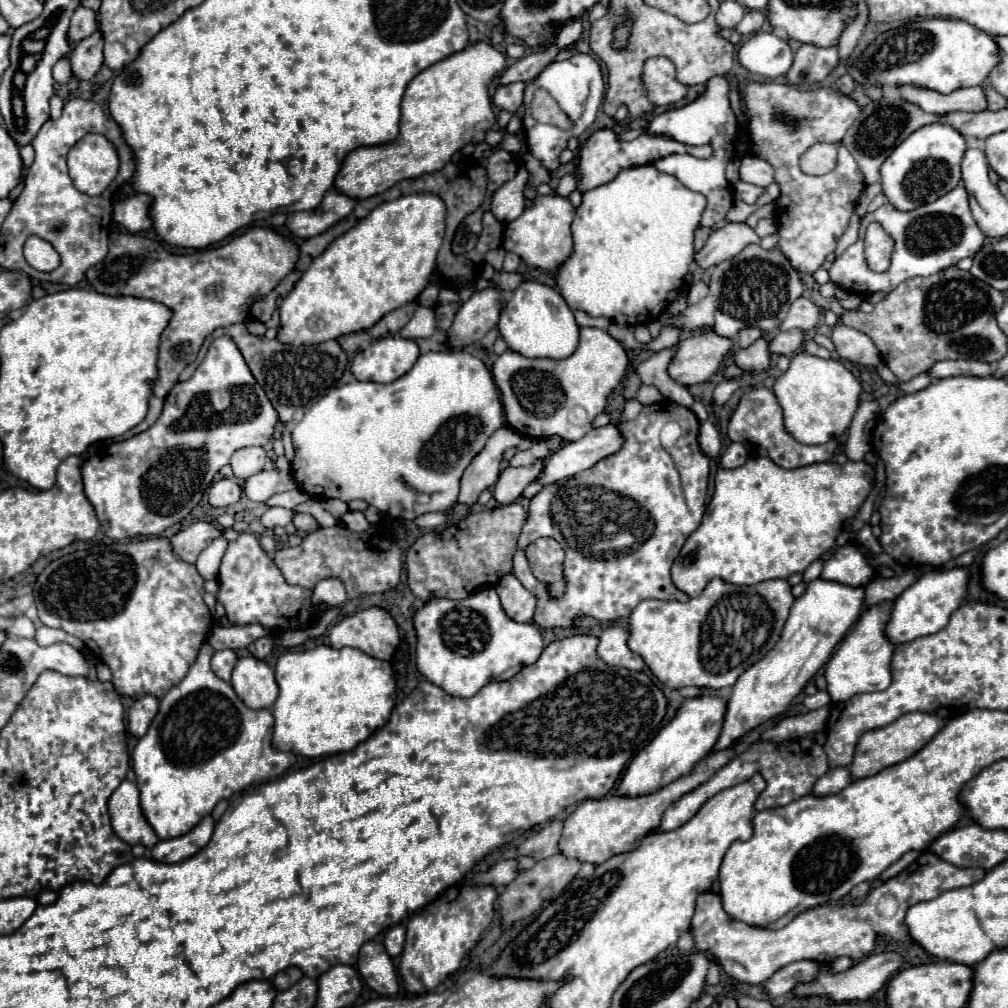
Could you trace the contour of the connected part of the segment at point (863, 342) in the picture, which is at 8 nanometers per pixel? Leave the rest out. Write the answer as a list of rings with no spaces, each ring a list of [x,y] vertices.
[[[838,323],[832,329],[830,339],[834,341],[838,355],[852,361],[852,363],[856,363],[856,365],[876,367],[882,361],[874,341],[866,333],[862,333],[858,329],[852,329],[852,327],[844,325],[844,323]]]

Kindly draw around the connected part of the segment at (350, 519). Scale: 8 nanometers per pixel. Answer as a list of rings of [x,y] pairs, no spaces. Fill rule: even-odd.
[[[348,511],[344,517],[342,517],[342,523],[350,529],[350,531],[368,531],[368,523],[364,519],[362,513],[352,513]]]

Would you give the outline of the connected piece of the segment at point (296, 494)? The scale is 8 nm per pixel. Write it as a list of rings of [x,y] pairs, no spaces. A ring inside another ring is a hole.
[[[286,491],[286,493],[278,493],[278,495],[272,495],[268,499],[268,505],[278,505],[278,507],[286,507],[286,509],[294,509],[298,503],[304,503],[308,501],[310,497],[304,493],[304,491]]]

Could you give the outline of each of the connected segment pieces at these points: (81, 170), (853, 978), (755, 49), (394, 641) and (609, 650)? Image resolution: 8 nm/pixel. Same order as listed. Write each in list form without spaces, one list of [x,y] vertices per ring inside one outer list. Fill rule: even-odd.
[[[90,133],[68,153],[70,177],[78,191],[86,195],[100,195],[116,177],[118,167],[118,151],[104,135]]]
[[[884,951],[884,953],[874,953],[866,959],[862,959],[860,963],[852,965],[848,971],[838,973],[838,975],[830,975],[826,971],[826,967],[820,969],[820,975],[816,977],[816,981],[806,983],[806,985],[798,985],[794,989],[794,993],[798,997],[806,997],[806,995],[828,995],[834,1001],[854,1001],[854,999],[868,999],[870,995],[874,995],[878,989],[884,987],[884,983],[890,979],[890,975],[894,971],[898,971],[902,967],[904,959],[900,953],[894,951]]]
[[[760,31],[752,39],[742,43],[738,51],[738,61],[754,75],[776,79],[786,75],[792,67],[794,51],[778,35]]]
[[[368,607],[362,609],[350,617],[344,617],[342,621],[338,621],[332,629],[330,629],[330,645],[334,649],[342,649],[342,647],[354,647],[360,649],[362,653],[376,657],[376,659],[384,659],[384,661],[392,661],[396,647],[400,643],[400,633],[398,633],[398,625],[392,617],[392,613],[384,607]]]
[[[608,627],[600,635],[598,655],[616,667],[626,667],[630,671],[642,671],[646,667],[644,659],[628,647],[630,631],[628,627]]]

